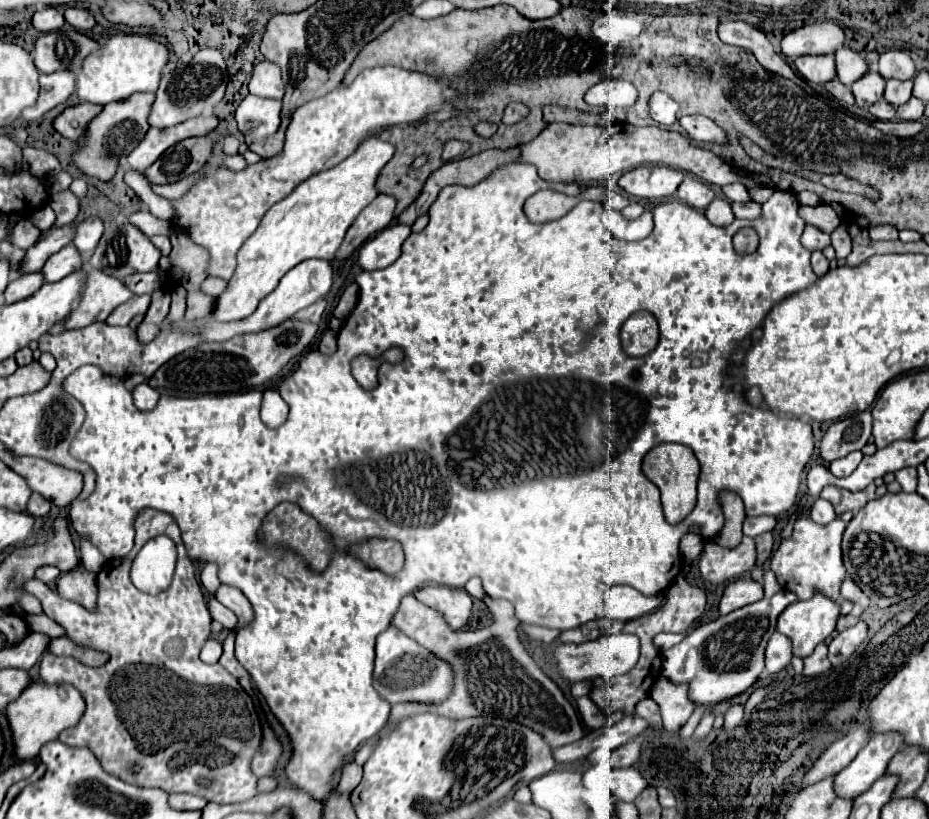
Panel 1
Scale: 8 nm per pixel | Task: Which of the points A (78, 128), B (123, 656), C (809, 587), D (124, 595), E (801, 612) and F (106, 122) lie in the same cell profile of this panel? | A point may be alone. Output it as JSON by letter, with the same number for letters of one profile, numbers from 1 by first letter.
{"A":1,"B":2,"C":3,"D":2,"E":4,"F":5}

